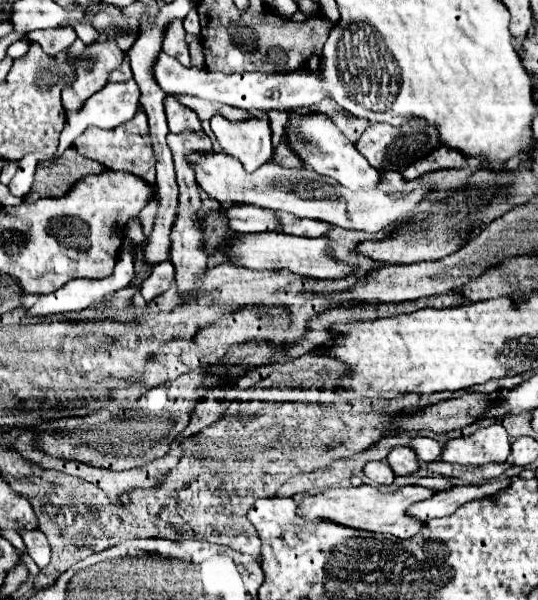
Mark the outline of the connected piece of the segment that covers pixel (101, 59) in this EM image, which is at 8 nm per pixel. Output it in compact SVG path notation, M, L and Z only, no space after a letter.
M96 42L86 46L84 60L76 66L74 84L62 90L62 104L66 112L82 110L84 102L102 90L108 82L108 74L124 60L124 52L114 42Z

